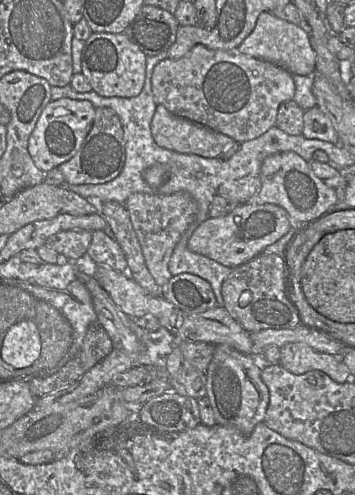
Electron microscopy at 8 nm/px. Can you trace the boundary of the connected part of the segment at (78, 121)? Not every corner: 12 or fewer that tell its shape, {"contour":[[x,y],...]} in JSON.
{"contour":[[53,100],[28,140],[41,171],[76,154],[92,127],[88,100]]}

